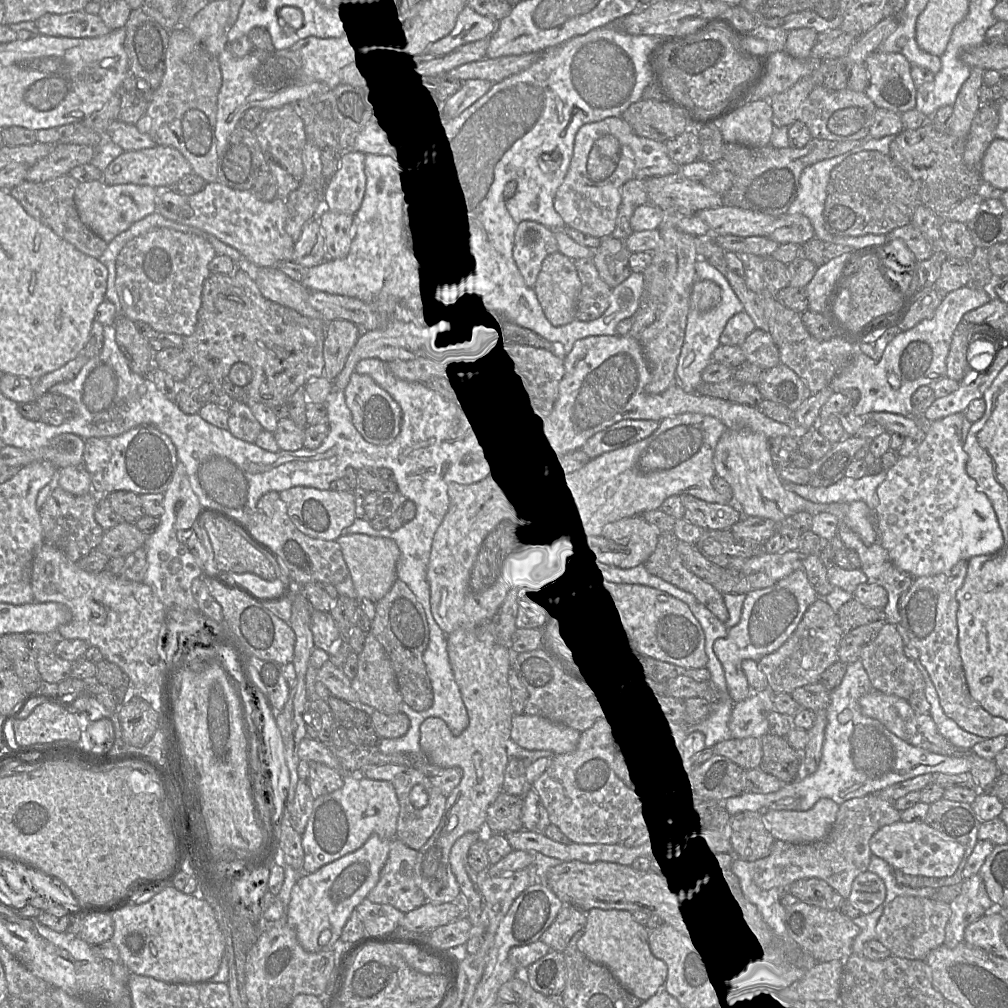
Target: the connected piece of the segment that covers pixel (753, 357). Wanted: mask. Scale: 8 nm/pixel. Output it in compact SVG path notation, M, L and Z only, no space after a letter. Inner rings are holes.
M755 329L741 345L746 361L766 371L780 363L780 355L769 332Z

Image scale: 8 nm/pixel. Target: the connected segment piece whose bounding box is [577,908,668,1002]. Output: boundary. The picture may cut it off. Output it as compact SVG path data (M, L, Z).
M593 908L587 912L584 934L578 940L579 951L590 961L609 969L619 984L643 1002L654 996L660 988L665 988L668 976L667 965L656 958L650 950L649 932L633 918L633 914L625 910L603 910Z

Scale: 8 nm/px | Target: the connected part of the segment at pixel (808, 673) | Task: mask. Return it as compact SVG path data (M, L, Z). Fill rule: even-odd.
M817 597L790 637L776 651L757 661L771 692L792 694L799 687L818 682L822 673L839 661L838 648L842 635L837 613L823 598Z

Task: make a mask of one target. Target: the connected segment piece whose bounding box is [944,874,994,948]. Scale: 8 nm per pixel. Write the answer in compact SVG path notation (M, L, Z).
M979 874L961 883L961 893L950 904L951 916L945 928L944 945L954 948L964 942L967 926L993 909L983 879Z

